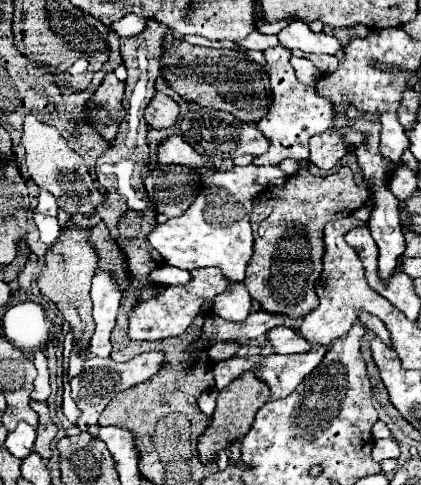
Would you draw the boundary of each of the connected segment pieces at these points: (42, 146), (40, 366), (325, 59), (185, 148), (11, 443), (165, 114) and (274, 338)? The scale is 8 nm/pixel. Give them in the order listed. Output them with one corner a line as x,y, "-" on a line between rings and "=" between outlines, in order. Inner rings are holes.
35,115
25,117
23,125
23,147
27,151
27,171
31,179
45,191
53,193
59,207
69,215
93,215
97,207
105,203
107,195
103,195
95,185
87,171
85,161
67,145
67,141
59,135
59,131
51,125
45,125
35,119
=
41,351
33,353
35,367
37,367
37,379
35,379
35,389
31,393
31,399
35,401
47,401
51,395
51,385
49,385
49,367
47,367
47,357
=
311,55
309,59
311,59
323,73
331,73
331,71
335,71
335,67
337,67
337,61
335,61
333,55
=
169,137
163,141
163,145
159,147
159,165
171,165
171,163
179,163
179,165
187,165
193,169
215,169
215,163
209,161
207,157
199,155
187,141
183,141
183,137
=
19,423
15,431
9,433
7,441
5,441
5,447
7,451
11,451
11,455
15,455
17,459
25,459
31,451
33,451
33,445
35,445
35,429
27,423
=
157,93
145,109
145,121
149,123
149,127
155,129
173,127
177,123
177,117
179,117
179,103
163,93
=
285,325
269,331
269,343
275,349
275,353
305,353
311,349
307,339
299,337
295,329
289,329

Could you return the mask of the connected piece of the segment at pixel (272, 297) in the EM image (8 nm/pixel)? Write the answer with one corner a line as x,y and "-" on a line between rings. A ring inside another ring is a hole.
301,161
295,175
285,185
269,187
253,201
253,257
243,279
253,299
269,313
287,313
297,319
317,305
315,281
323,269
323,227
335,217
347,217
369,199
369,191
353,181
351,169
345,165
333,175
317,177
309,169
309,161

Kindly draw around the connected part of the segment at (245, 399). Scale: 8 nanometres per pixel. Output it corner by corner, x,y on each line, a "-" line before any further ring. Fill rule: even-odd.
253,369
241,373
231,385
227,385
217,397
213,423
199,437
197,449
199,449
199,457
203,459
203,463
209,463
211,459
215,459
217,457
217,449
225,449
231,441
241,439
251,429
257,409
261,409
263,403
267,403
267,401
269,401
269,387
267,387
267,383
263,379
259,379
255,375

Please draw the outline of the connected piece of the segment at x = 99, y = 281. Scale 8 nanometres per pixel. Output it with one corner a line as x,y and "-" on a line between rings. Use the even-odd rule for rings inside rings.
99,271
91,283
91,301
93,301
93,319
95,319
95,335
91,339
89,351
97,357
107,359
111,355
111,329
115,327
115,315
121,301
121,291
117,283
111,281
111,275

